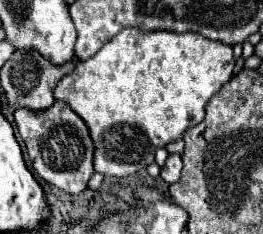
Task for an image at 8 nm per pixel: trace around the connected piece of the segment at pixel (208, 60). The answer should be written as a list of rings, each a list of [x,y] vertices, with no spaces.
[[[123,29],[119,35],[115,35],[111,41],[107,41],[107,45],[103,45],[93,57],[79,61],[77,69],[71,75],[65,75],[57,87],[55,87],[55,99],[59,101],[67,101],[71,105],[71,109],[75,109],[75,113],[79,113],[79,117],[83,117],[83,121],[87,121],[87,127],[91,129],[91,137],[95,141],[95,171],[103,173],[103,175],[113,175],[113,177],[127,177],[137,173],[139,169],[145,169],[147,165],[153,163],[155,159],[155,151],[159,147],[165,147],[171,141],[177,141],[183,137],[183,133],[197,125],[199,121],[203,121],[205,117],[205,105],[207,101],[231,79],[231,73],[235,69],[235,55],[233,55],[233,47],[231,45],[223,45],[221,41],[213,41],[207,39],[199,33],[175,33],[175,31],[149,31],[149,33],[141,33],[139,29]]]

